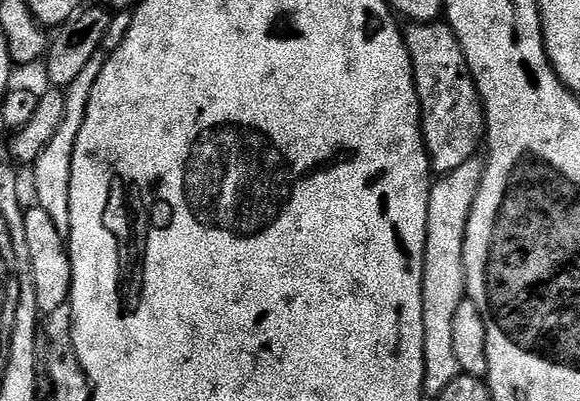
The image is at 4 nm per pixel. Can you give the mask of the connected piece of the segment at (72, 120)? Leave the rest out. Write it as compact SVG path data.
M100 51L89 58L81 75L63 92L65 98L65 118L61 118L61 126L57 126L57 134L49 141L49 146L41 150L41 158L33 165L35 172L35 200L34 203L49 218L53 218L53 226L64 238L70 237L69 226L69 182L71 181L71 167L73 166L73 150L77 146L77 134L81 134L81 125L85 122L89 110L89 98L93 98L93 86L97 86L97 78L101 78L101 70L107 65L108 53Z

